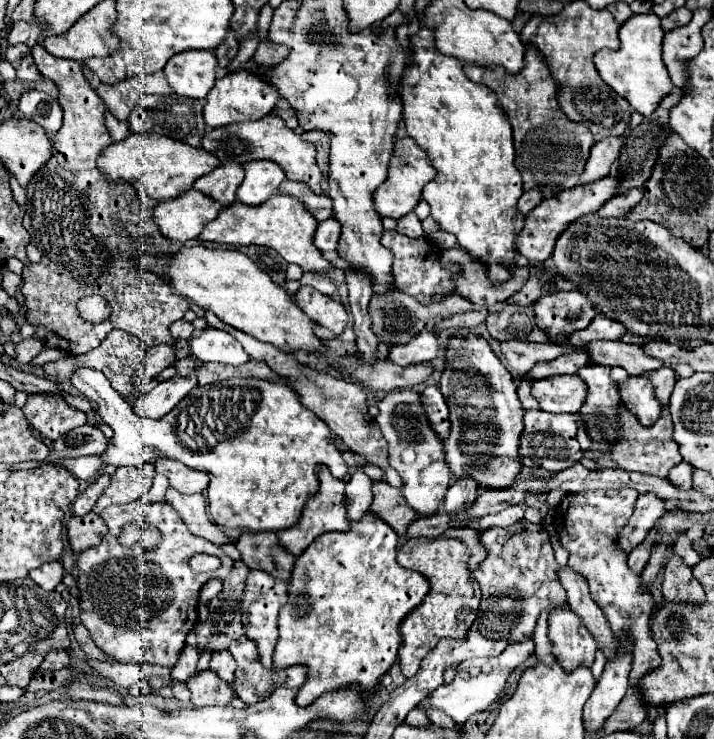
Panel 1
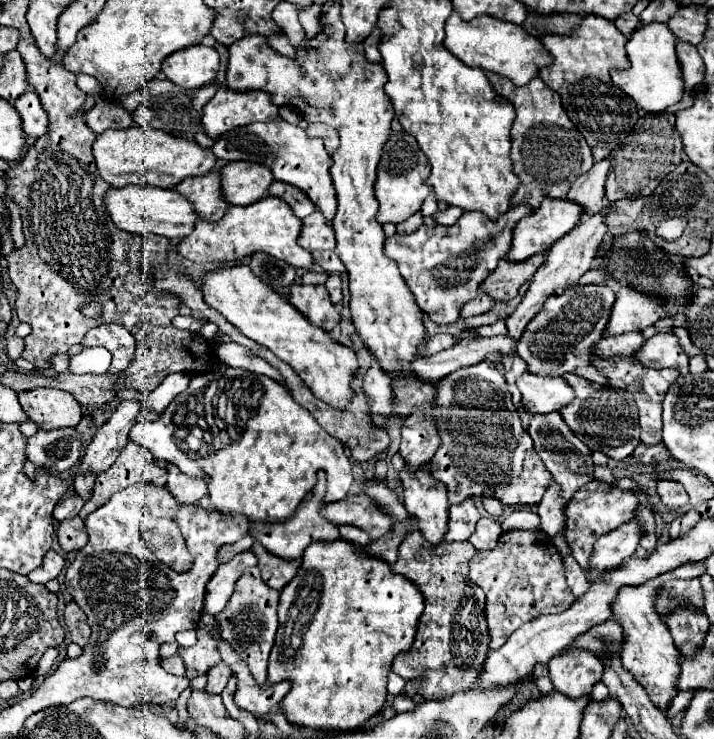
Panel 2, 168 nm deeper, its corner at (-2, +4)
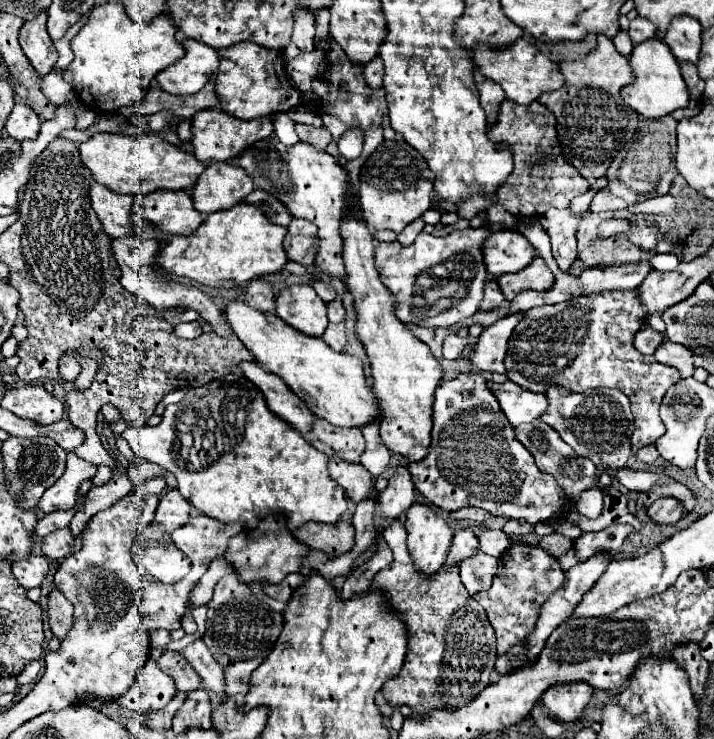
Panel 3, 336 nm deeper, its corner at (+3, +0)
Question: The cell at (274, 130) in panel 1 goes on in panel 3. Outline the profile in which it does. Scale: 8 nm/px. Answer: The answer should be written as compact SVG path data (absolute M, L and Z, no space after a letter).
M276 137L258 141L254 147L246 149L238 159L232 161L234 165L248 171L252 183L258 189L276 197L292 217L308 219L318 227L318 249L314 259L314 279L328 281L328 279L346 279L346 269L342 261L342 235L340 223L352 211L354 215L362 217L358 207L358 195L350 189L350 181L346 171L338 165L338 161L324 153L316 151L308 143L298 143L294 147L282 145Z

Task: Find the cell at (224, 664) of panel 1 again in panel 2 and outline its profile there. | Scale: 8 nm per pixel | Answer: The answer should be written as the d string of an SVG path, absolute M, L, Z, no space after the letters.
M221 661L217 667L209 669L209 683L207 683L205 689L207 689L209 693L221 693L221 691L225 689L227 681L231 679L231 675L233 675L233 671L229 669L229 665Z

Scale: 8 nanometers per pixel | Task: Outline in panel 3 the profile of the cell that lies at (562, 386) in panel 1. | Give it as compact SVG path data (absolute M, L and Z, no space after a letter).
M506 381L502 385L490 383L492 393L496 395L500 409L504 411L506 419L512 423L512 427L518 427L520 423L528 423L544 413L548 407L548 401L542 393L530 393L522 387Z

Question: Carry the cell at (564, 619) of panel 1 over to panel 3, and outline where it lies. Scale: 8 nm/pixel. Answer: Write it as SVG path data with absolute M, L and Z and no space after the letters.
M570 683L552 687L544 693L542 705L550 711L550 715L558 721L572 723L578 721L584 707L592 697L592 687L586 683Z

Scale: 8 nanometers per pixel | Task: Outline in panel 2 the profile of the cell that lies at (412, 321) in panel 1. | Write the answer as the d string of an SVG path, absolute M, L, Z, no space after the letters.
M481 295L481 297L465 303L465 307L461 309L461 319L467 319L467 317L471 317L471 315L481 315L481 313L489 311L493 305L495 305L495 301L493 301L491 297Z

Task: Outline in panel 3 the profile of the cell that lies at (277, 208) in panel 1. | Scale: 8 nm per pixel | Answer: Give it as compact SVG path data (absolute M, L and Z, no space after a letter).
M238 203L236 207L210 213L192 235L172 237L158 253L154 265L166 275L186 277L206 287L232 289L256 277L282 271L288 261L282 249L284 237L286 227L270 223L258 207Z

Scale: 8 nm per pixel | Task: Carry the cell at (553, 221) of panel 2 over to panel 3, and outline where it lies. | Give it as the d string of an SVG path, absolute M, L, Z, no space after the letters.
M496 231L484 243L484 265L494 277L516 273L532 261L534 247L518 231Z

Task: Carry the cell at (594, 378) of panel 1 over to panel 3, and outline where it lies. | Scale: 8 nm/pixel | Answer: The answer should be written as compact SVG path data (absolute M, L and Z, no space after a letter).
M550 387L546 391L546 399L548 399L548 407L540 419L544 423L548 423L554 431L558 431L558 435L580 457L590 459L598 469L626 467L626 463L632 455L630 437L634 431L628 397L624 397L620 393L588 397L588 395L580 395L580 393L570 393L562 387Z

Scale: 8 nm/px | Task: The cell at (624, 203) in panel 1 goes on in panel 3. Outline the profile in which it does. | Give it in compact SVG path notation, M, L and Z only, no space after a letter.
M508 315L498 319L494 325L486 327L480 335L478 345L470 353L470 363L478 367L480 371L494 371L504 375L504 355L506 355L506 345L508 339L518 325L522 315Z

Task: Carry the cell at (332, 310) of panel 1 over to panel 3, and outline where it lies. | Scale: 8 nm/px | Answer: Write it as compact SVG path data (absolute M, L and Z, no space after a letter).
M292 285L278 293L276 315L310 337L322 337L328 327L326 303L310 285Z

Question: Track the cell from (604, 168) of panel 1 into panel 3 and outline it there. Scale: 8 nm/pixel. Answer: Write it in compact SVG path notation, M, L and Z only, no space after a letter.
M550 209L540 219L542 229L548 233L552 243L552 257L560 271L568 271L576 261L576 225L580 215L570 215L568 209Z

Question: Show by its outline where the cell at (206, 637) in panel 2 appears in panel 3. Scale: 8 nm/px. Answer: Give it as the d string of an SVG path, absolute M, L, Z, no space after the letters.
M166 651L160 659L158 659L158 667L170 675L174 679L176 685L176 693L190 693L194 689L200 687L202 679L198 677L198 673L184 661L182 655L174 653L174 651Z

